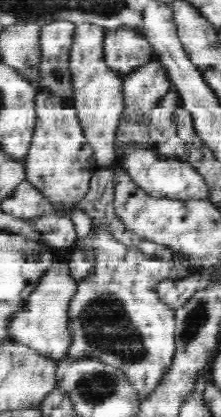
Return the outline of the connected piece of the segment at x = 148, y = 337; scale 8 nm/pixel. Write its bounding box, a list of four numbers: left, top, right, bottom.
[65,223,193,398]

